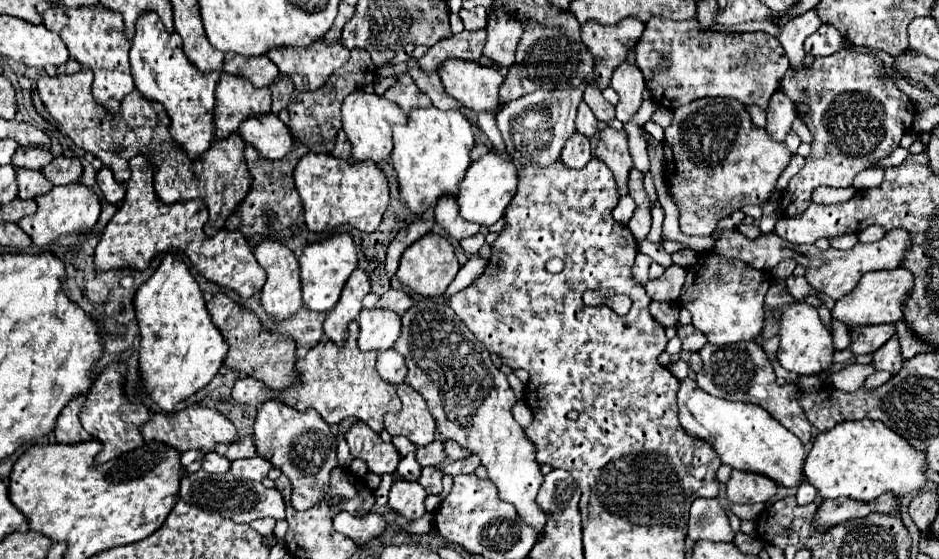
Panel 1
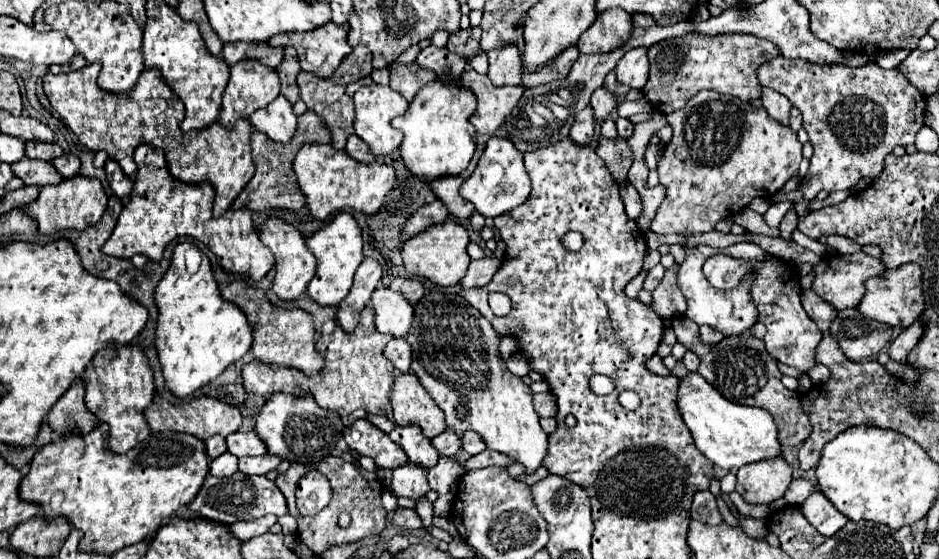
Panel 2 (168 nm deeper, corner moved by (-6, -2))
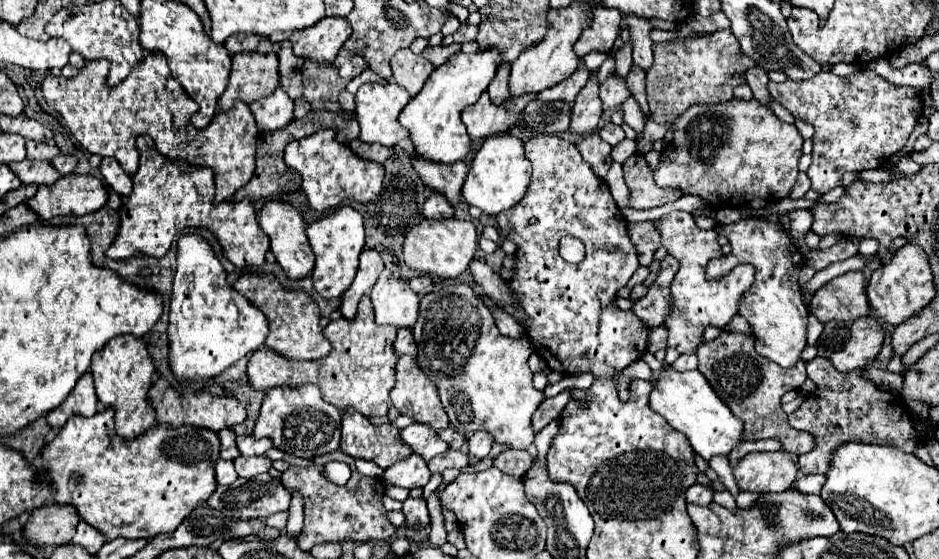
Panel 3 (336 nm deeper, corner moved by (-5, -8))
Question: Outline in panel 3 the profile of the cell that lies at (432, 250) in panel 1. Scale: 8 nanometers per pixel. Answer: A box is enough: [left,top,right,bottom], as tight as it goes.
[404,219,478,279]

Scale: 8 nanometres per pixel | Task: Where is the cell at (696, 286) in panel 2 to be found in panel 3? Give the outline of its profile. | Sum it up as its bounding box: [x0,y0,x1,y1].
[658,211,756,353]

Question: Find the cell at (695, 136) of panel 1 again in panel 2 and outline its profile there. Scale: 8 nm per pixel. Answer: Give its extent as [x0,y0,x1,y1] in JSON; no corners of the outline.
[651,89,803,235]

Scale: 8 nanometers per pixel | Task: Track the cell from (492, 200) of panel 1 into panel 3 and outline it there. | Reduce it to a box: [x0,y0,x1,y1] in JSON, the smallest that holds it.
[462,133,530,215]

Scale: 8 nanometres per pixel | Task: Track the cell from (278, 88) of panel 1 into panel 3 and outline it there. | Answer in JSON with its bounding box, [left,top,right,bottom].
[280,41,304,99]

